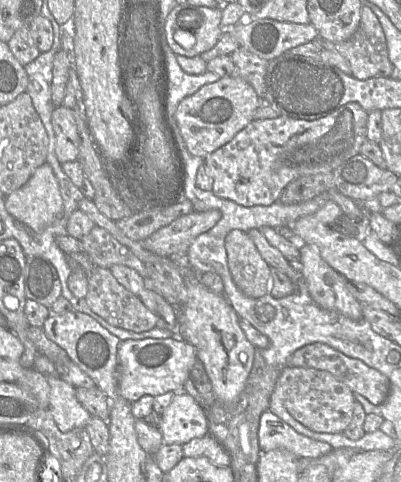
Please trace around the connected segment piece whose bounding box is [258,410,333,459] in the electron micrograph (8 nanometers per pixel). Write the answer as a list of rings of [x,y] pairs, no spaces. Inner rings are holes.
[[[268,410],[261,414],[259,423],[258,442],[262,453],[284,449],[300,459],[317,459],[333,450],[328,443],[299,434]]]

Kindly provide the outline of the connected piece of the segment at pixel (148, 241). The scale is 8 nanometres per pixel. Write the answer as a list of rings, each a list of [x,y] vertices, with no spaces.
[[[217,209],[192,211],[154,232],[142,241],[142,246],[159,256],[186,255],[195,238],[210,230],[220,218]]]

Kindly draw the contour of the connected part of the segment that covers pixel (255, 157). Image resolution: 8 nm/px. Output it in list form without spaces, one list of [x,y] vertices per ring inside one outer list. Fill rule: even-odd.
[[[349,102],[327,116],[315,119],[293,119],[279,116],[273,119],[252,120],[229,142],[210,153],[203,159],[206,173],[213,179],[211,192],[239,205],[251,207],[270,206],[278,201],[280,193],[291,181],[302,177],[333,172],[342,163],[360,153],[367,138],[369,112],[358,103]]]

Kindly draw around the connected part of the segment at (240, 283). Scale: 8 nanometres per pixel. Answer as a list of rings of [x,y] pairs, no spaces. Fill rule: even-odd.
[[[239,229],[231,230],[225,237],[225,249],[228,268],[237,288],[247,297],[255,299],[268,294],[271,284],[271,267],[262,258],[247,232]]]

